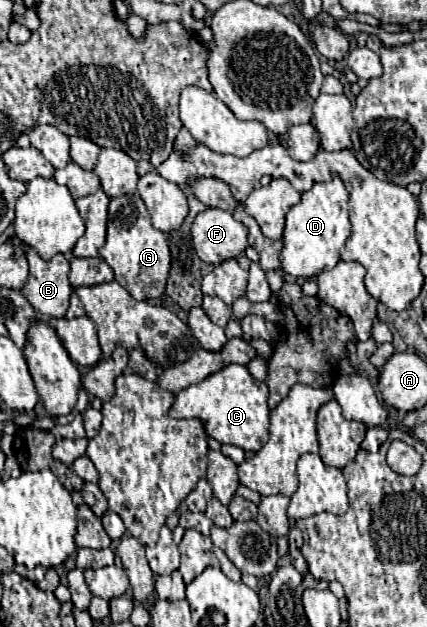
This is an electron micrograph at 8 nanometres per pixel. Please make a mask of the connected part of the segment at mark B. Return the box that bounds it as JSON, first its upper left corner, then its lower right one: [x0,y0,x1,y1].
[21,247,73,317]

